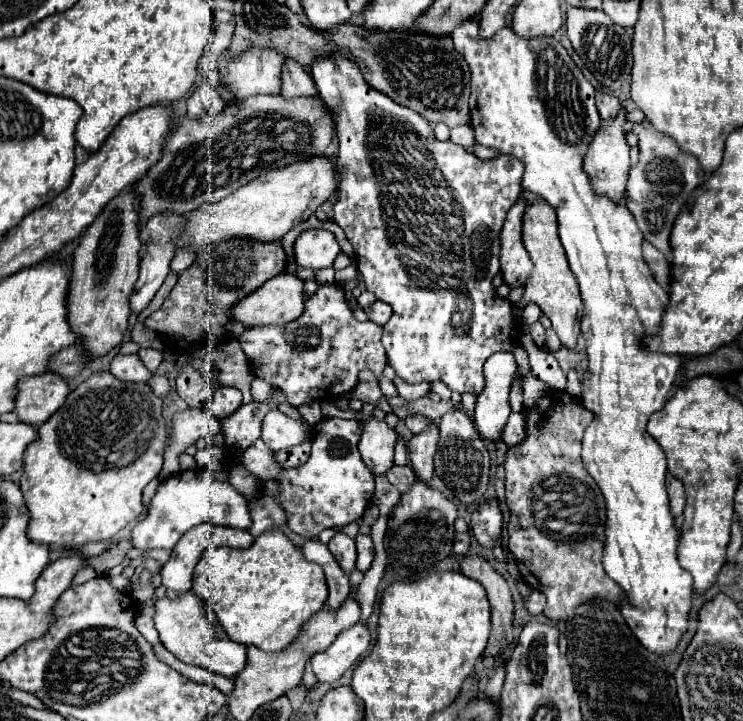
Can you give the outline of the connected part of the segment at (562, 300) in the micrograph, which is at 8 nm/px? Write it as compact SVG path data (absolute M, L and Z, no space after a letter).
M538 200L534 204L528 204L524 214L524 226L522 226L522 238L524 246L534 262L534 270L526 282L524 298L516 308L522 308L528 302L534 302L542 308L542 312L550 318L552 330L558 334L564 346L574 348L580 336L580 320L582 320L582 298L578 290L578 282L574 280L568 264L566 254L562 252L562 244L558 240L558 220L554 216L554 210L544 200Z

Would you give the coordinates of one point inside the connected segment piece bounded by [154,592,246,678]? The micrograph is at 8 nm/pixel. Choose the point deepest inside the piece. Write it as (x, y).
(187, 627)

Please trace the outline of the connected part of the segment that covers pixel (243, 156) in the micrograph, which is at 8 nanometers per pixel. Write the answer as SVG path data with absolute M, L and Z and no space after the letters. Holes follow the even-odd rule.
M250 96L246 100L234 100L232 104L226 104L226 108L220 114L220 120L216 124L210 124L206 120L192 120L184 116L176 130L168 136L164 154L158 164L154 164L148 174L136 182L136 188L142 196L142 220L148 220L156 212L174 210L180 214L188 214L202 204L220 202L228 194L232 194L236 188L248 184L250 180L258 178L260 174L268 172L270 168L282 168L286 164L292 164L294 160L306 160L312 156L322 156L326 146L332 138L332 116L330 110L324 106L322 100L312 98L296 98L296 100L284 100L282 96ZM294 128L296 140L292 144L284 144L282 134Z

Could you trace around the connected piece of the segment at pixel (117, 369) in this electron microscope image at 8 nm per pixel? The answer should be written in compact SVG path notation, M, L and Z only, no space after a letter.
M136 354L114 356L110 372L124 382L148 382L152 378L152 372L144 366L144 362Z

